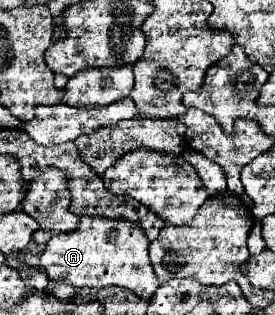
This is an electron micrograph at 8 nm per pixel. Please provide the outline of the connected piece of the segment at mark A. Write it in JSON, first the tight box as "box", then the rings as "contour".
{"box":[40,215,160,299],"contour":[[[82,215],[78,229],[50,237],[44,253],[40,255],[40,267],[46,269],[50,281],[68,281],[74,287],[92,289],[118,285],[130,289],[142,299],[152,299],[154,291],[160,287],[160,281],[148,259],[148,243],[150,241],[146,233],[140,231],[140,225],[124,217],[108,219],[98,215]]]}

